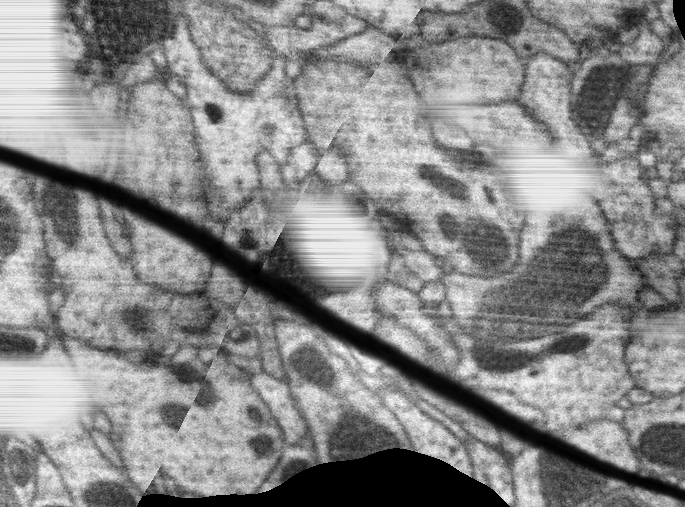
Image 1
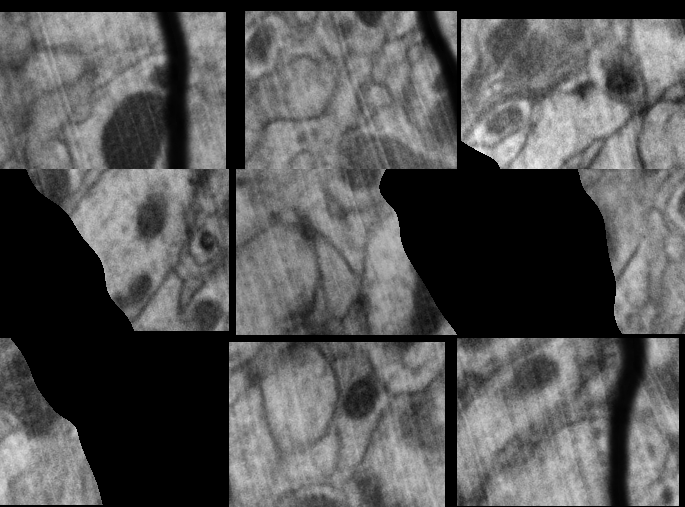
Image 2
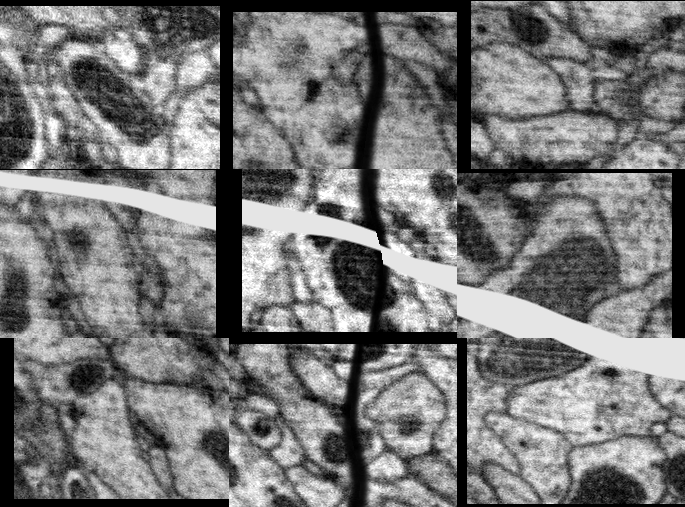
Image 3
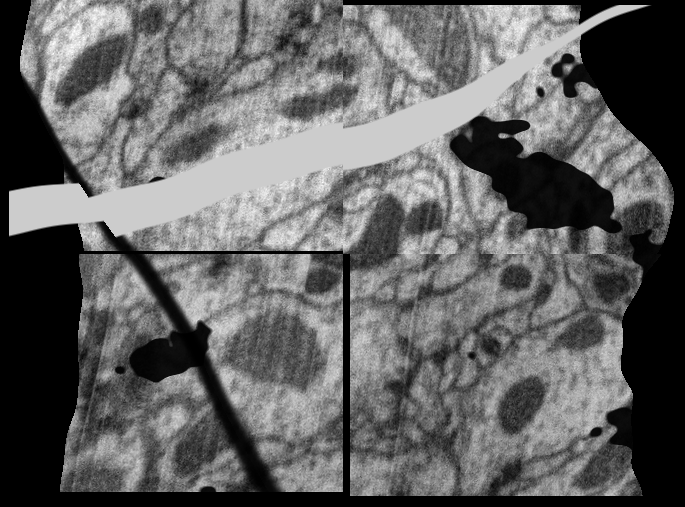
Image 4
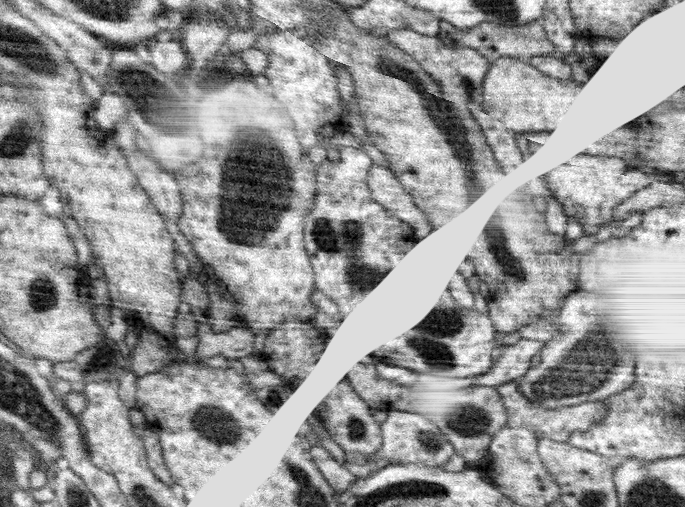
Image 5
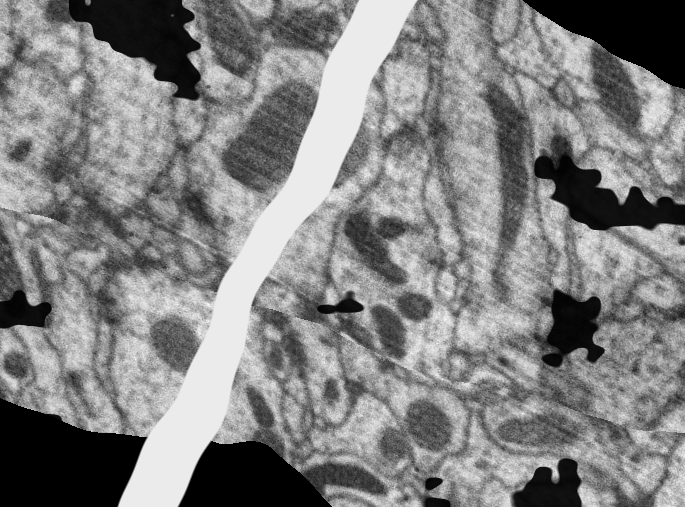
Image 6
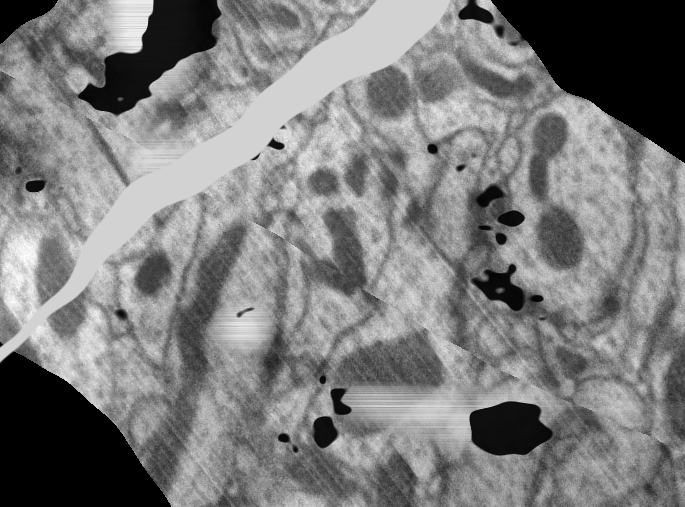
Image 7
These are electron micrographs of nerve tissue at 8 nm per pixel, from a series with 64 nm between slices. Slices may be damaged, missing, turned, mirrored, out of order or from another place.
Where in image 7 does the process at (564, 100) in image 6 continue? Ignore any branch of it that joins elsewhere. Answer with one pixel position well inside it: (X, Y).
(101, 276)

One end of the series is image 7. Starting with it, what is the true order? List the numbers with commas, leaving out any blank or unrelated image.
7, 6, 5, 4, 3, 2, 1

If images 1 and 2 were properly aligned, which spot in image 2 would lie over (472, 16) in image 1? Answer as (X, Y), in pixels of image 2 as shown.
(354, 368)

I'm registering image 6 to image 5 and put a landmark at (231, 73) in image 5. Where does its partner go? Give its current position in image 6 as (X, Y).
(304, 35)

